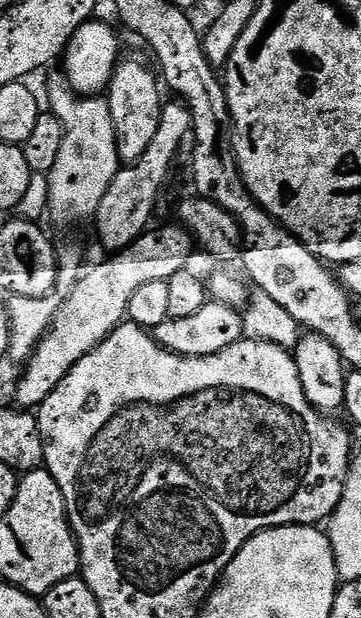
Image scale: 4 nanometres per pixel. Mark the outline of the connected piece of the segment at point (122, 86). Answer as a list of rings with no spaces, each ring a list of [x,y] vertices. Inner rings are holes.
[[[123,61],[115,66],[106,90],[106,100],[110,107],[110,115],[114,119],[120,160],[124,165],[132,165],[142,159],[142,155],[146,155],[146,149],[150,147],[154,134],[158,131],[162,108],[162,100],[160,101],[162,85],[157,74],[153,70],[152,74],[142,62]]]

